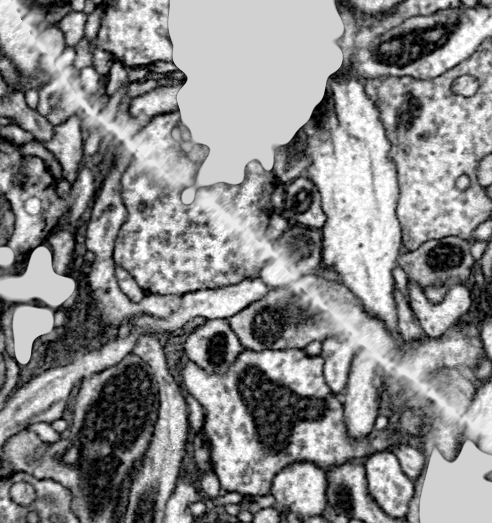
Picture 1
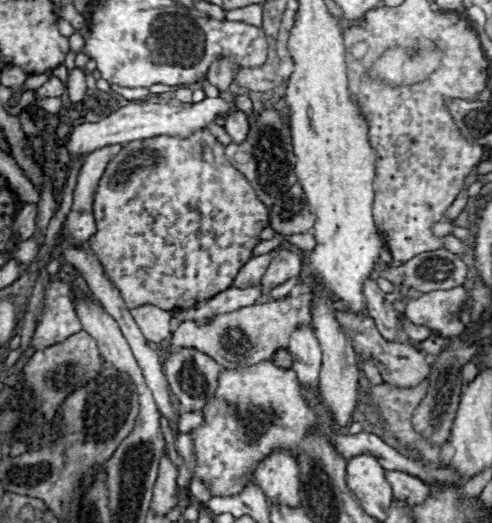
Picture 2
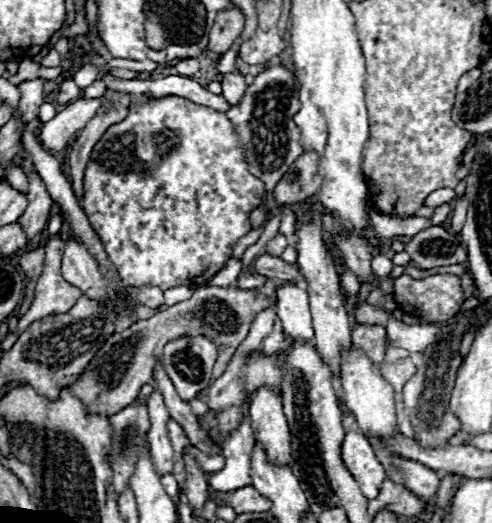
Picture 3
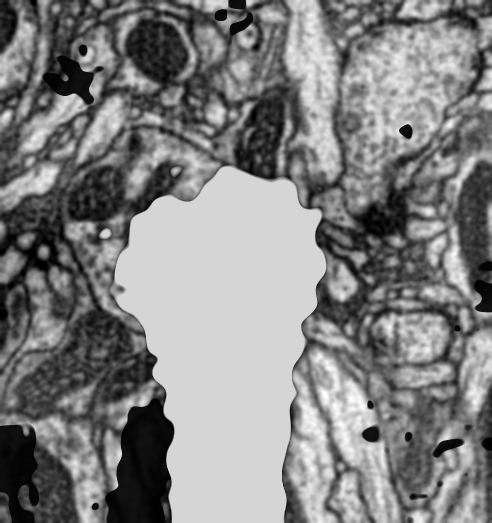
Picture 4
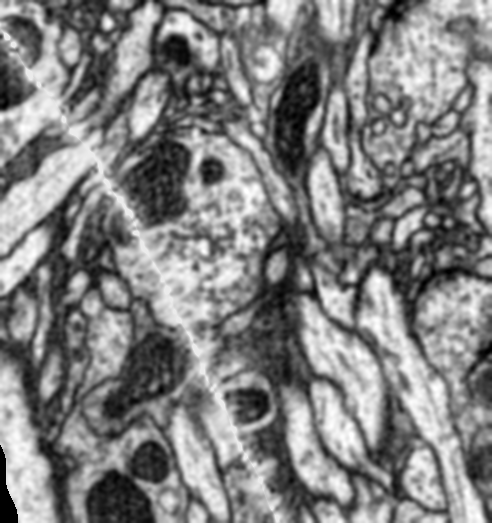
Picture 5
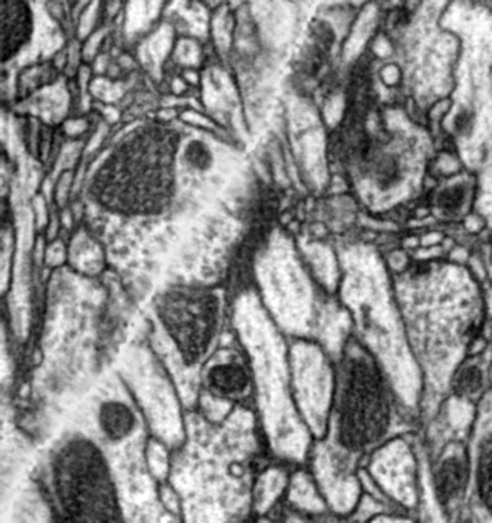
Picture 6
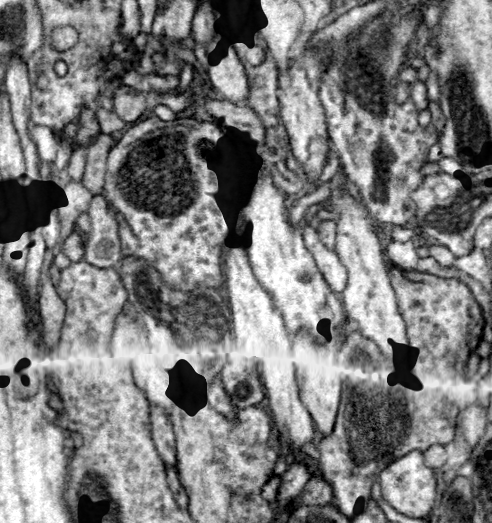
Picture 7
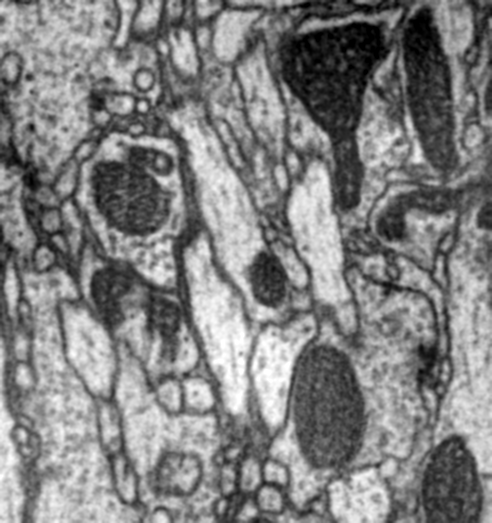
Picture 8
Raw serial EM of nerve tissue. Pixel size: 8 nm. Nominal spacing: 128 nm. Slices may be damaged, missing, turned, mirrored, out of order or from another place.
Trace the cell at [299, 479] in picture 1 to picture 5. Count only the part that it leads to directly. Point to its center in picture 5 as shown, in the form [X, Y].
[341, 436]

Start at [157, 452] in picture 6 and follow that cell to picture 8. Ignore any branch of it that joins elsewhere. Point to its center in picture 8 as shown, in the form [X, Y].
[111, 422]

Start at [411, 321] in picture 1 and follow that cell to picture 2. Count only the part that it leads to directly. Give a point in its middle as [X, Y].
[381, 306]

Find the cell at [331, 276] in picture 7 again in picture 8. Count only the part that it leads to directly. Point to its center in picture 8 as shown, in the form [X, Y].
[297, 273]

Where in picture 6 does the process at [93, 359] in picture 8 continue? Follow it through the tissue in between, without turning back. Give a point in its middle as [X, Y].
[145, 377]

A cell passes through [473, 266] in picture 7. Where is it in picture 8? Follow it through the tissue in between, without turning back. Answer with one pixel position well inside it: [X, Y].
[440, 275]

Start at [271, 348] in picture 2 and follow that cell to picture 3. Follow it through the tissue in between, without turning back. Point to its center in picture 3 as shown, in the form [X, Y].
[114, 379]

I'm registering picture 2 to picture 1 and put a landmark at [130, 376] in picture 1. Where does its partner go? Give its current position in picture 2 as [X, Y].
[106, 391]

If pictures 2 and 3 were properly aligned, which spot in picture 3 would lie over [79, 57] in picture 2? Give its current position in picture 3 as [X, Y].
[81, 31]

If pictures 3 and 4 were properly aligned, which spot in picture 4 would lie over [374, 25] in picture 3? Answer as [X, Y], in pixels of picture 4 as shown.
[359, 65]

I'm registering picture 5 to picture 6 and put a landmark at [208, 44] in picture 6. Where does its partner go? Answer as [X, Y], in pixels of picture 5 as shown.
[214, 52]

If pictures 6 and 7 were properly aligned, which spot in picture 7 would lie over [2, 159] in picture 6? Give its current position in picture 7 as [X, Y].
[17, 156]

